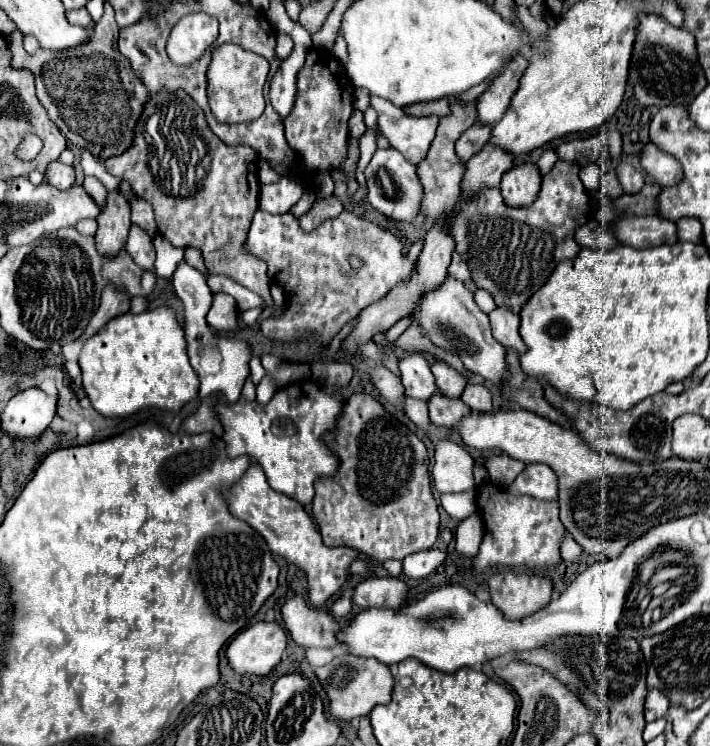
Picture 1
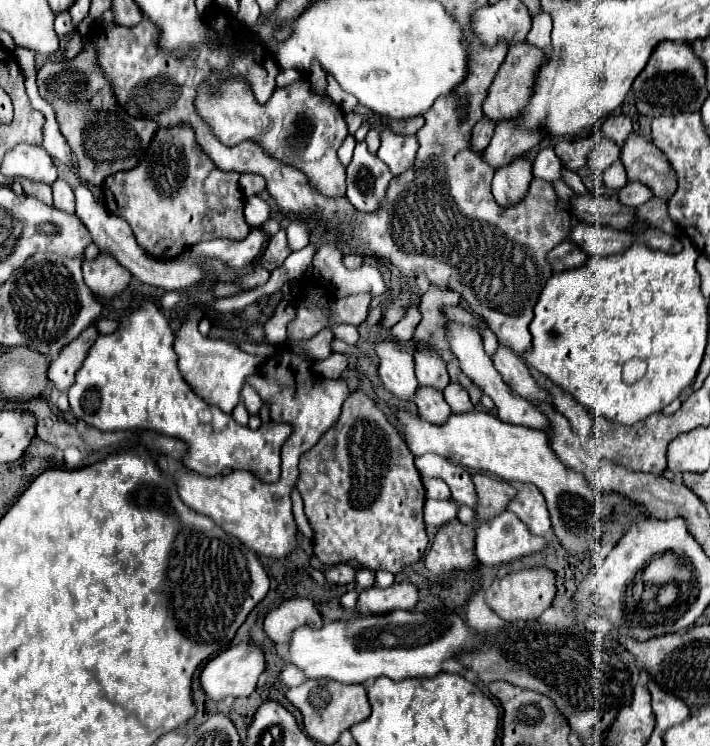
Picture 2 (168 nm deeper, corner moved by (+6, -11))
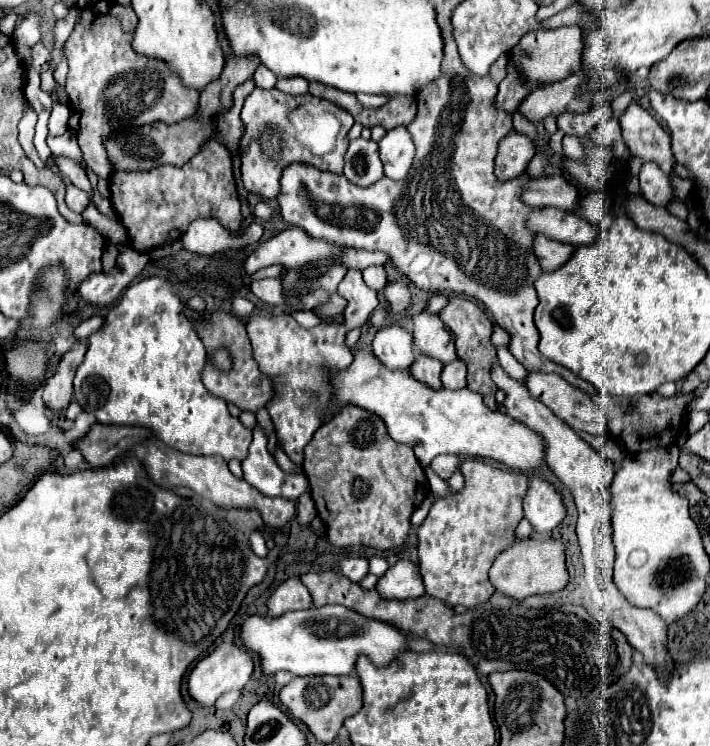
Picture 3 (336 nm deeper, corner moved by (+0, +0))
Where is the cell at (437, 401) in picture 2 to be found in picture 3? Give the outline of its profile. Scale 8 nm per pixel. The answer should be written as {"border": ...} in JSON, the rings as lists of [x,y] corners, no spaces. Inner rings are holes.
{"border":[[[420,355],[414,365],[410,367],[410,373],[414,379],[418,379],[420,383],[428,385],[430,389],[442,389],[442,381],[440,381],[440,373],[442,373],[442,363],[432,359],[432,357],[424,357]]]}

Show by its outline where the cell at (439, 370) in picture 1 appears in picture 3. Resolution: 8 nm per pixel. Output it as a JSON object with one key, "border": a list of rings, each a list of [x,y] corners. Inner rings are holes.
{"border":[[[422,311],[412,319],[414,325],[414,345],[422,355],[438,359],[442,365],[456,361],[454,337],[450,329],[438,319],[438,315]]]}

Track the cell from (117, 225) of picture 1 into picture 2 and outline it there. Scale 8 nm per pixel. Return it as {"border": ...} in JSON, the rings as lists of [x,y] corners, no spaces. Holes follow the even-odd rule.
{"border":[[[98,256],[92,262],[84,262],[82,274],[92,294],[102,300],[112,300],[120,296],[126,290],[132,276],[116,260],[110,260],[110,256]]]}

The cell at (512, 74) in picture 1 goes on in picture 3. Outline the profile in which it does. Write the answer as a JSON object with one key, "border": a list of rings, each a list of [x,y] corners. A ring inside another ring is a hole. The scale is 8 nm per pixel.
{"border":[[[576,25],[558,27],[558,29],[534,29],[520,39],[520,45],[516,45],[516,49],[512,49],[510,61],[526,85],[538,87],[538,85],[556,83],[578,71],[582,59],[582,47],[584,47],[582,29]]]}

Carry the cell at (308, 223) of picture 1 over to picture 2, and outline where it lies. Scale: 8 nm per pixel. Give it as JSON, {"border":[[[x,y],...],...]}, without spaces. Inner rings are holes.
{"border":[[[280,230],[278,234],[274,234],[270,238],[270,244],[266,246],[264,254],[258,258],[260,266],[264,266],[268,272],[272,272],[274,268],[282,266],[282,262],[288,258],[290,250],[286,250],[286,232]]]}

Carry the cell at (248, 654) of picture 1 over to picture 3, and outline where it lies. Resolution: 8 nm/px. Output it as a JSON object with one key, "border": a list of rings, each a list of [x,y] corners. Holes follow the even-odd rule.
{"border":[[[220,643],[210,655],[200,659],[188,677],[188,691],[200,705],[214,705],[220,695],[226,691],[242,691],[254,673],[252,653],[234,643]]]}

